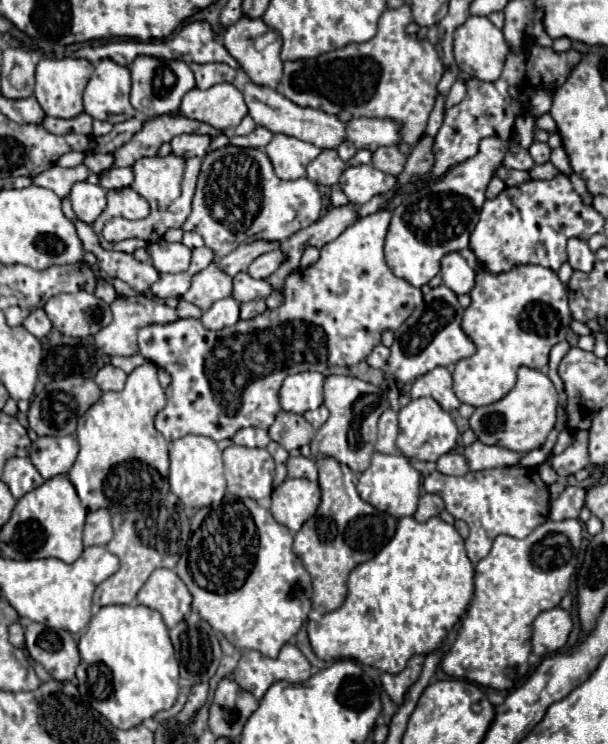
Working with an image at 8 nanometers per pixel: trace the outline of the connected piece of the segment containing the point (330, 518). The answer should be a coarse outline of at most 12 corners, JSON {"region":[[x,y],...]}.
{"region":[[332,458],[322,502],[294,536],[312,608],[340,608],[354,566],[396,532]]}

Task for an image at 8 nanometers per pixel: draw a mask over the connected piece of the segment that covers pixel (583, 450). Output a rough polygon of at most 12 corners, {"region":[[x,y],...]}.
{"region":[[588,432],[574,442],[550,464],[560,478],[586,468]]}

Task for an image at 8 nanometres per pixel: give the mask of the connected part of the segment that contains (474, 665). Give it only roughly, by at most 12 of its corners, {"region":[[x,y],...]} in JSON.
{"region":[[578,520],[496,536],[440,666],[494,690],[528,676],[532,622],[578,564]]}

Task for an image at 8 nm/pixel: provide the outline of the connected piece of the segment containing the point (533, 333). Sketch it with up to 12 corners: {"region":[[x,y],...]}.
{"region":[[478,270],[452,378],[478,408],[546,366],[572,316],[554,270]]}

